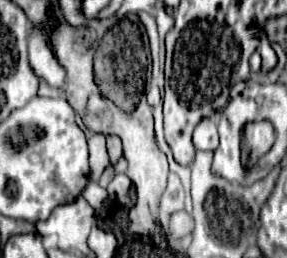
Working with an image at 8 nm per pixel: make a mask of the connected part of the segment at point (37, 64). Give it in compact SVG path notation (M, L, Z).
M33 29L29 35L29 65L35 75L51 87L65 85L65 69L57 63L53 49L47 43L47 29Z

